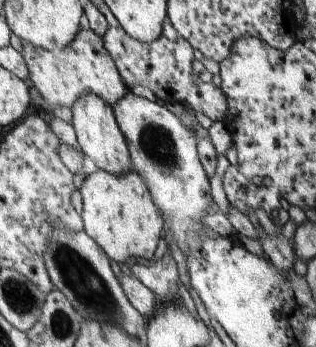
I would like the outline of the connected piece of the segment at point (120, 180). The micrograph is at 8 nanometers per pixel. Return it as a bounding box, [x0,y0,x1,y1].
[78,169,162,264]

